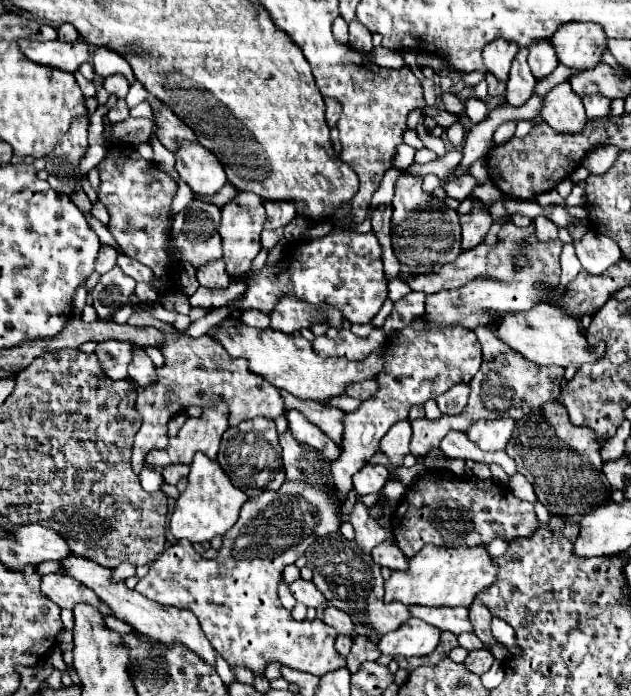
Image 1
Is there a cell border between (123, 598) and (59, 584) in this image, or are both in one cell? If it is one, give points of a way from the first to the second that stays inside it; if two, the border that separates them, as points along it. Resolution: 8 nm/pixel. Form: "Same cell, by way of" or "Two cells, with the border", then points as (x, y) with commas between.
Two cells, with the border (65, 574), (77, 579), (88, 589), (91, 589), (104, 603), (108, 604), (108, 607), (113, 611), (113, 615)

